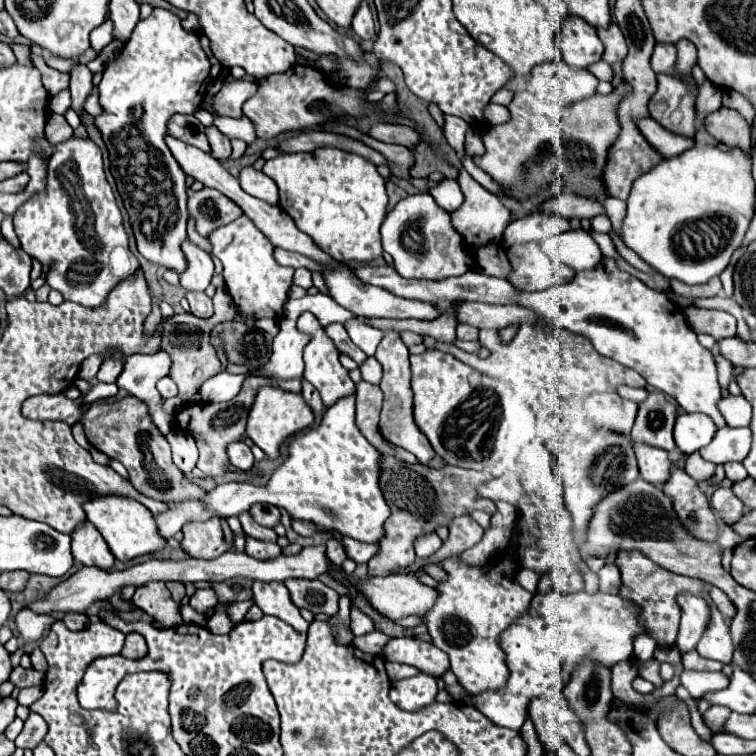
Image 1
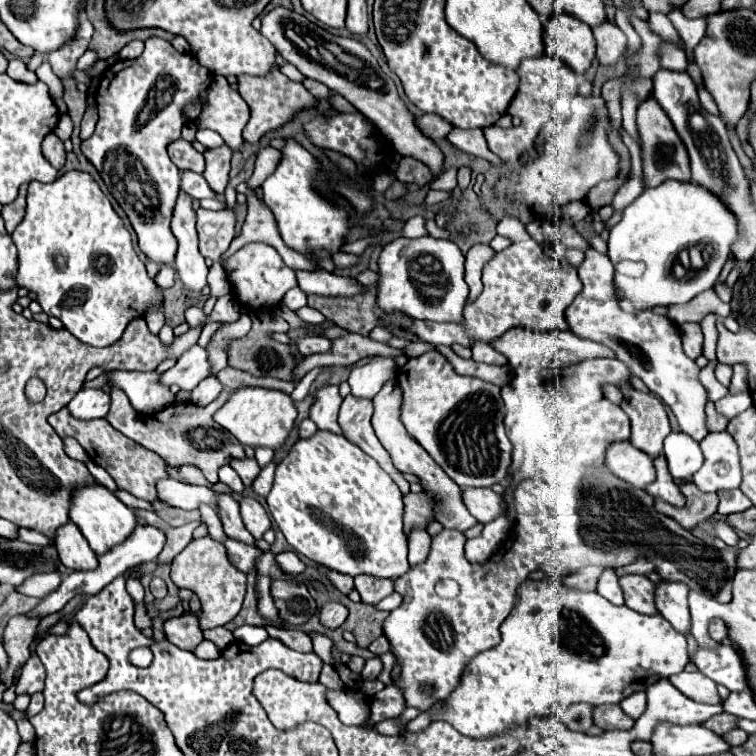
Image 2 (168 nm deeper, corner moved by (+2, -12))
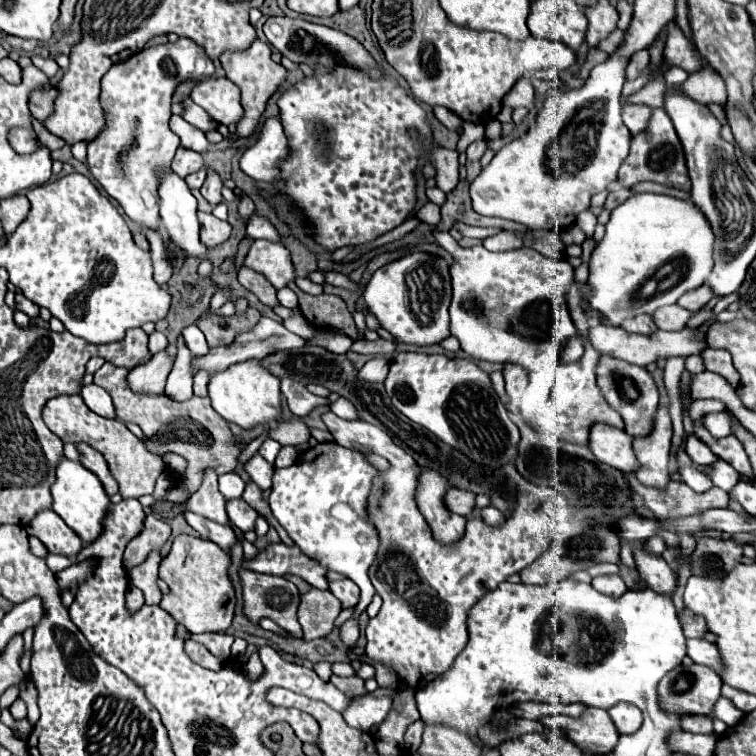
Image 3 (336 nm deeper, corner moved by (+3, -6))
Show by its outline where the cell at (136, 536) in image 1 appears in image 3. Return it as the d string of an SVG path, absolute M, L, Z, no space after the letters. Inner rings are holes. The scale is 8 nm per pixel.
M64 458L56 466L56 482L52 484L50 492L54 500L52 510L82 538L84 544L90 544L94 538L98 538L98 534L102 532L102 520L110 506L110 498L106 496L100 480L90 470L86 470L80 462Z

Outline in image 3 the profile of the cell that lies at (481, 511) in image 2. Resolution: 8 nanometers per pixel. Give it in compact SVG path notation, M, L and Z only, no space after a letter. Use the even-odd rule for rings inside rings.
M450 488L446 492L446 508L460 516L470 516L470 512L474 508L474 500L476 500L476 494L466 492L466 490Z

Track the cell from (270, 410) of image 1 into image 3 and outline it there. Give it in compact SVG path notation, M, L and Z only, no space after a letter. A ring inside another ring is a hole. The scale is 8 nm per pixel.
M238 362L238 366L228 366L218 374L212 374L208 382L208 394L212 408L226 420L244 430L250 430L258 424L274 422L280 418L280 380L264 370L260 362Z

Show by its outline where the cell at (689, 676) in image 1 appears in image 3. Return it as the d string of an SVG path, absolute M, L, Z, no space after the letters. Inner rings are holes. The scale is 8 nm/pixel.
M702 664L676 666L674 670L670 670L670 674L666 674L662 678L662 682L658 682L658 704L662 706L662 710L666 710L670 714L678 714L678 716L694 714L694 716L712 718L714 734L720 736L728 728L725 723L712 716L714 702L718 702L718 698L720 698L720 688L722 688L722 680L718 674L714 674L712 668L702 666Z

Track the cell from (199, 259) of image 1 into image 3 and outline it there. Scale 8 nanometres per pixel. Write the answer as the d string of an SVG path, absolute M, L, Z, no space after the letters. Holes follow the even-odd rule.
M154 170L158 178L160 218L172 242L188 256L206 254L208 248L200 242L200 226L196 218L196 198L186 182L172 170Z

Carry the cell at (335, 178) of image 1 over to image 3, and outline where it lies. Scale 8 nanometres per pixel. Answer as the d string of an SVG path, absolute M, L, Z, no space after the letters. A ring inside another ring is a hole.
M278 118L262 124L258 140L240 156L240 170L260 182L272 182L278 176L278 160L288 152L286 136Z

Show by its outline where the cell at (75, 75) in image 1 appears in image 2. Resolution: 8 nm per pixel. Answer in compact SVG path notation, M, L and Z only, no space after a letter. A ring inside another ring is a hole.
M81 12L79 16L79 32L75 36L73 42L61 46L57 52L51 52L47 56L47 62L51 64L53 72L61 78L61 80L67 80L73 76L75 68L77 68L77 60L79 56L87 50L89 46L89 40L91 40L91 34L93 34L93 26L91 22L87 20L87 16Z

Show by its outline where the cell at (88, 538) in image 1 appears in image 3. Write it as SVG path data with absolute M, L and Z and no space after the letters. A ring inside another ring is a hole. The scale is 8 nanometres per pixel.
M40 510L36 518L26 526L28 536L40 538L40 542L48 548L52 554L64 554L68 558L74 558L82 550L82 540L74 530L70 530L62 518L54 510Z

